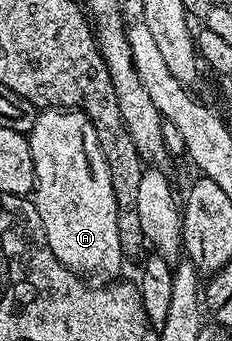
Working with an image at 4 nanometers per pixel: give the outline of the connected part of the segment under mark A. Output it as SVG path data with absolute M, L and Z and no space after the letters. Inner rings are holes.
M50 108L38 115L35 126L27 135L31 158L35 162L35 203L51 254L55 254L63 266L82 278L92 278L97 282L112 281L123 263L119 214L111 170L95 127L83 112Z

